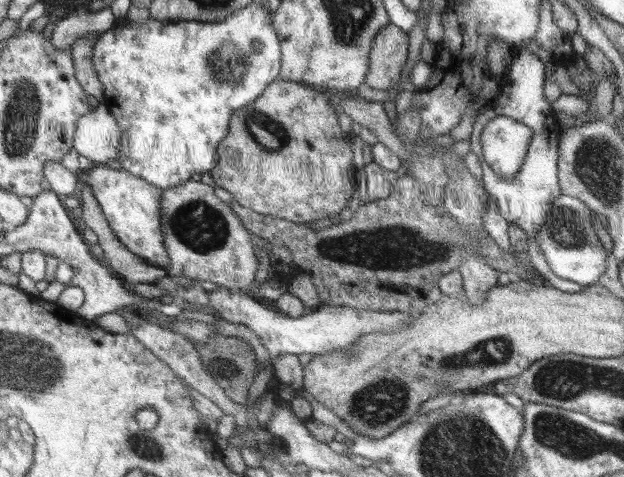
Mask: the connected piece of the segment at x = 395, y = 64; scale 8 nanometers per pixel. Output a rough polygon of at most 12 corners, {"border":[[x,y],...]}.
{"border":[[383,26],[371,42],[366,86],[397,89],[407,34]]}

